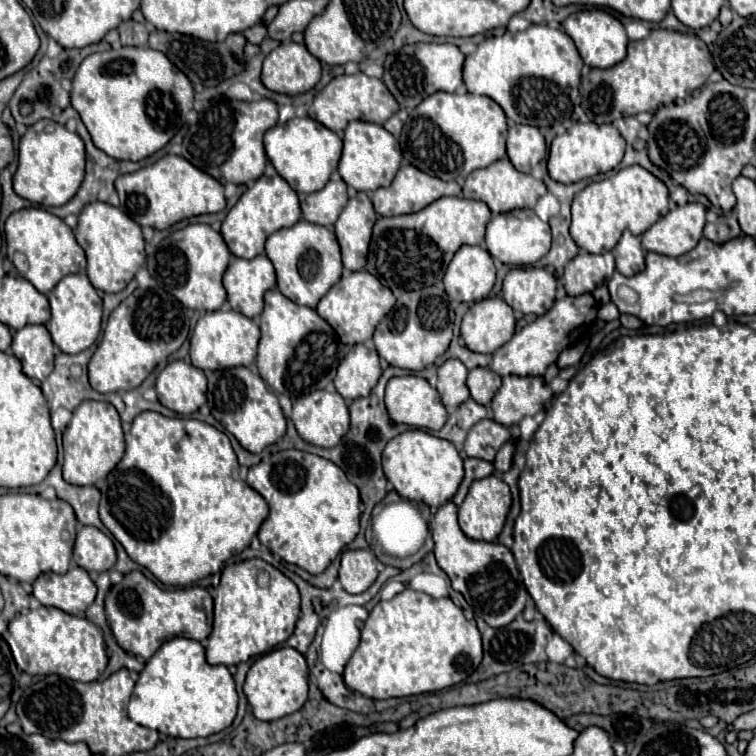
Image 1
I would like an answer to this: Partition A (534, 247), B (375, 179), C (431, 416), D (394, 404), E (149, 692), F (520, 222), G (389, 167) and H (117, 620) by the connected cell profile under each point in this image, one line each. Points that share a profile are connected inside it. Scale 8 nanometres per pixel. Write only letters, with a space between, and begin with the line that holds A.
A F
B G
C D
E
H

